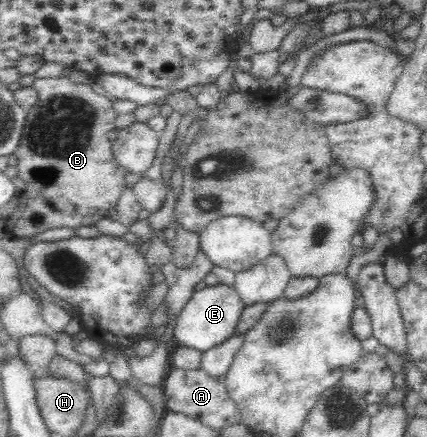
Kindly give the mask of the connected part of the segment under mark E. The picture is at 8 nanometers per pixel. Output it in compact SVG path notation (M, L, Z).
M220 283L214 287L200 285L188 304L177 315L176 326L173 330L175 342L180 346L194 348L202 354L234 335L245 307L243 300L233 287Z

